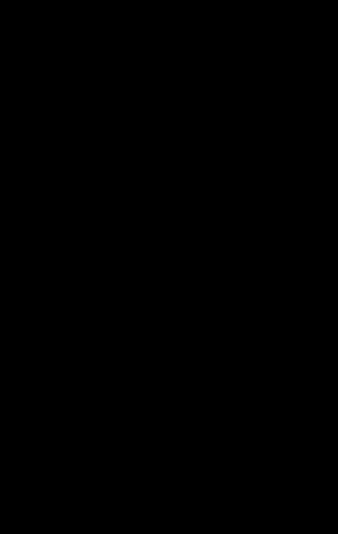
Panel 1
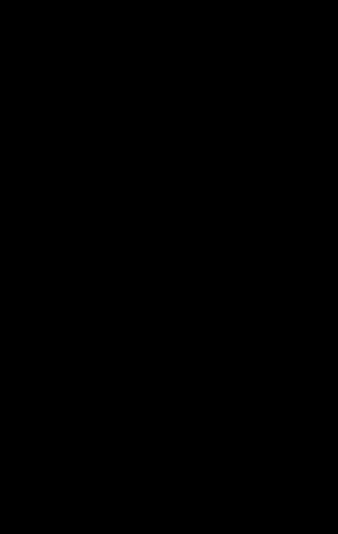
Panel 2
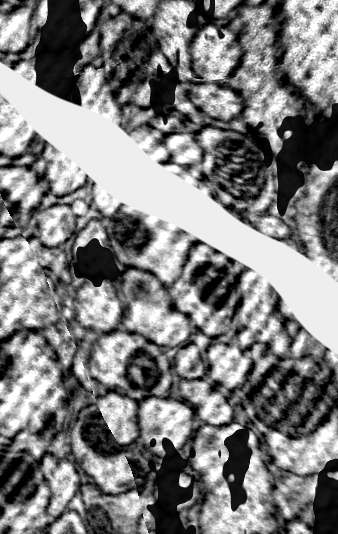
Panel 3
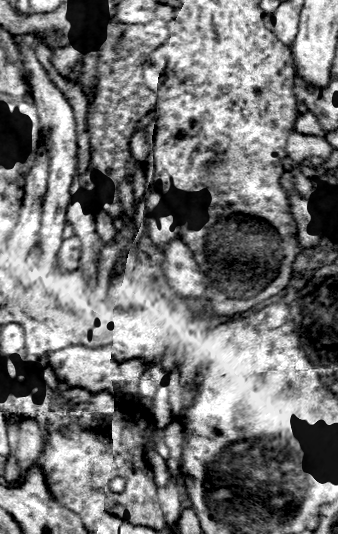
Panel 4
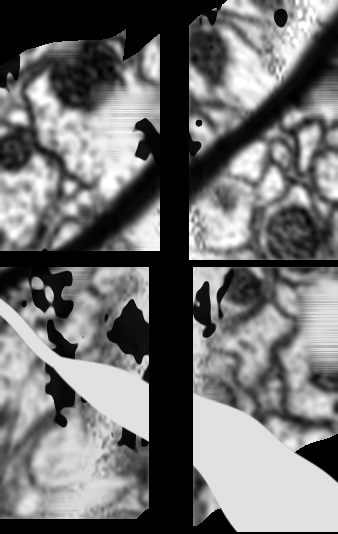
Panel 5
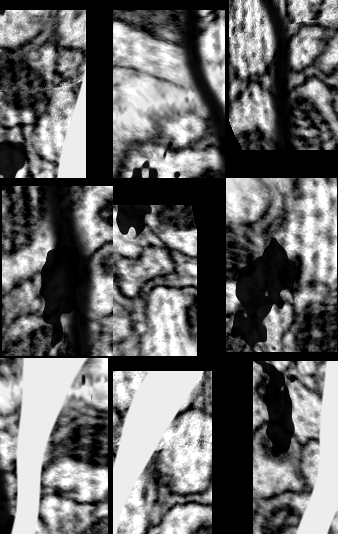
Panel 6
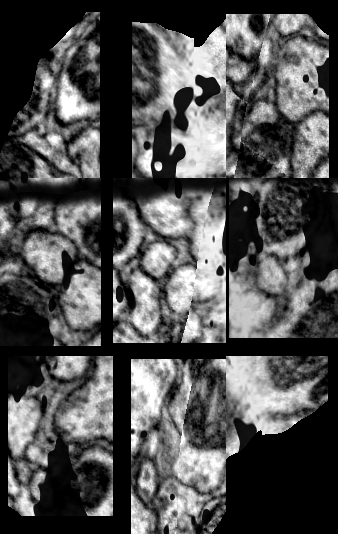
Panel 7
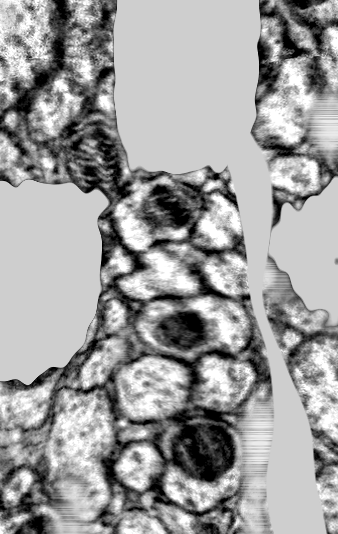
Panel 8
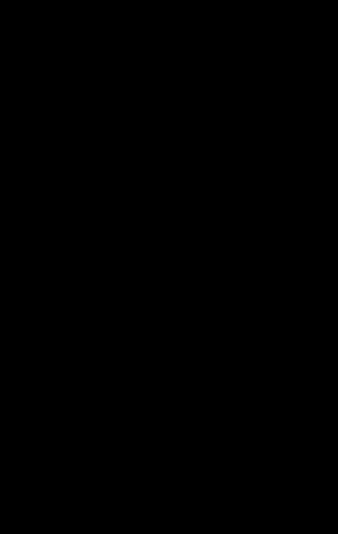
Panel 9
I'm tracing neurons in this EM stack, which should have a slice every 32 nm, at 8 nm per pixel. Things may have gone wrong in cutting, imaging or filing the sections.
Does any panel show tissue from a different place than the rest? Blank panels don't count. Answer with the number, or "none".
4

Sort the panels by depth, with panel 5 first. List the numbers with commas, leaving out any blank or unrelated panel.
5, 6, 3, 7, 8

